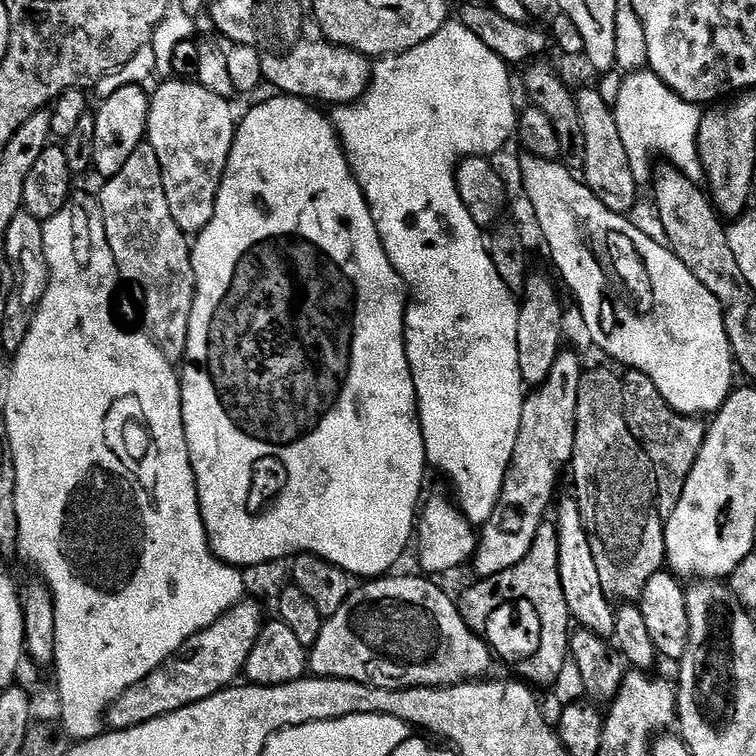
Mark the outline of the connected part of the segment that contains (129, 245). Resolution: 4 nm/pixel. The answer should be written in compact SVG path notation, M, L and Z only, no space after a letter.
M147 142L140 144L138 150L130 154L126 166L122 166L118 174L107 177L103 184L104 189L98 192L98 199L102 222L106 226L106 242L110 242L116 268L124 271L132 280L139 281L143 292L143 305L148 312L151 337L155 337L159 349L163 349L166 362L173 366L183 365L188 349L190 314L196 297L196 275L192 269L189 237L178 226L178 222L174 222L174 214L170 214L166 186L162 186L162 166L158 162L158 154L154 154L154 146Z

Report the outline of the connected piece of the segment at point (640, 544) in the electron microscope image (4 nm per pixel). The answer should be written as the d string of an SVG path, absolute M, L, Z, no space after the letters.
M611 367L590 369L585 371L578 382L578 410L576 411L576 437L574 438L574 454L570 471L572 480L576 483L576 493L574 499L580 508L584 529L590 542L590 554L594 554L594 563L598 566L598 579L602 581L602 590L613 601L616 602L636 602L644 592L646 582L654 578L666 564L666 542L664 541L665 521L661 519L656 501L655 472L651 468L650 458L643 452L642 446L635 440L634 434L627 428L626 414L623 412L623 382L619 375L615 376L611 372Z

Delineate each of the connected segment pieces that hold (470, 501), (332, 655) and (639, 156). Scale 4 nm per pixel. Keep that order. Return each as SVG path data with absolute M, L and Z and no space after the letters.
M449 22L438 30L434 38L426 38L418 46L398 53L395 58L380 58L372 64L372 78L368 88L359 100L351 104L342 104L331 113L332 127L340 138L344 148L344 156L348 160L356 180L360 184L362 194L370 206L370 214L374 218L374 226L378 226L378 234L394 270L400 275L403 287L410 293L410 303L404 314L404 345L408 355L410 374L414 378L416 391L416 410L420 414L420 425L424 435L424 445L428 455L429 465L437 468L450 483L456 487L455 503L460 513L474 526L482 526L494 514L494 506L498 506L498 498L502 492L506 470L510 466L510 458L514 454L514 442L518 442L518 430L522 422L522 406L526 395L525 385L520 379L518 370L518 314L520 306L517 297L498 278L498 270L494 270L494 262L488 253L485 233L476 225L474 218L470 218L470 210L462 202L456 185L456 165L465 160L467 156L491 157L508 139L513 139L518 119L511 90L513 77L508 77L509 65L504 63L490 46L482 43L471 30L459 22Z
M385 574L379 578L369 579L361 586L353 587L352 592L346 598L346 602L342 602L338 614L327 617L325 619L322 630L318 634L318 640L314 642L314 646L308 653L308 666L311 675L316 678L327 678L329 680L349 680L350 682L358 682L359 684L371 684L373 688L389 688L390 690L398 690L399 688L450 688L454 684L466 684L469 682L479 681L481 678L489 675L488 667L494 661L493 653L481 637L470 630L470 626L466 626L466 622L462 618L457 601L452 600L439 588L439 583L433 582L431 579L425 578L423 575L416 576L396 576L397 574Z
M650 70L630 72L623 79L624 85L616 100L614 96L614 111L618 134L622 134L622 142L626 146L637 185L644 186L647 180L649 183L654 172L652 155L655 152L661 152L663 159L684 172L686 178L699 181L704 174L698 150L701 109L674 94L670 86L666 86L666 82L662 82L662 78L658 78Z

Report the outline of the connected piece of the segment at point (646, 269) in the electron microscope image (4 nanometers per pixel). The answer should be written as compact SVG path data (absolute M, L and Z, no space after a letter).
M525 155L524 161L520 164L520 180L524 183L524 192L528 195L528 200L532 203L532 212L536 215L536 224L540 227L540 232L544 235L544 240L548 243L548 248L552 251L552 260L556 263L556 268L560 271L560 276L564 279L566 287L572 291L575 307L580 308L582 318L585 319L586 327L590 330L590 335L597 346L601 347L605 352L607 359L614 362L617 360L620 364L625 364L625 369L641 371L646 374L654 382L654 386L658 388L662 398L676 412L680 412L684 416L704 418L707 412L715 414L719 412L721 406L726 402L726 398L734 390L732 384L732 372L734 373L734 361L732 358L732 347L730 346L730 338L726 334L726 322L722 314L722 306L718 302L718 298L714 298L714 294L710 294L710 290L706 290L706 286L702 286L702 282L698 282L698 278L694 278L694 274L690 274L690 270L686 270L686 266L682 266L682 262L672 253L667 243L654 241L648 238L646 234L638 230L638 227L631 224L628 216L619 216L617 212L606 210L606 206L602 206L602 202L598 202L598 198L583 179L576 180L571 171L565 168L563 163L555 160L543 160L537 156Z

